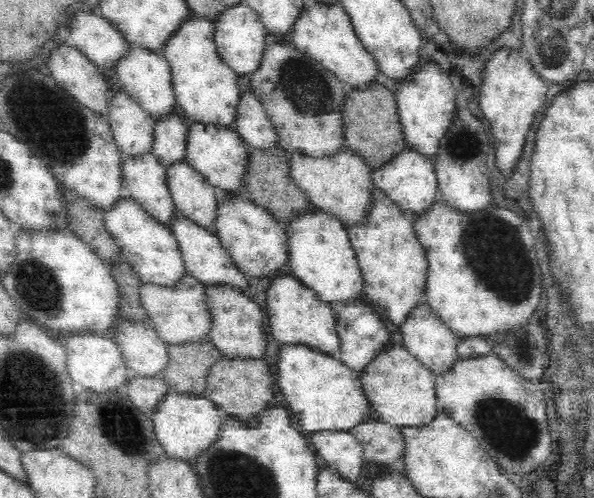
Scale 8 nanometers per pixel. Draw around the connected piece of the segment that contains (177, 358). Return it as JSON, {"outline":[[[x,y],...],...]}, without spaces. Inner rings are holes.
{"outline":[[[199,339],[198,341],[166,344],[166,347],[169,360],[160,370],[159,376],[168,383],[168,388],[181,391],[181,393],[203,394],[208,368],[222,357],[216,346],[209,339]]]}

